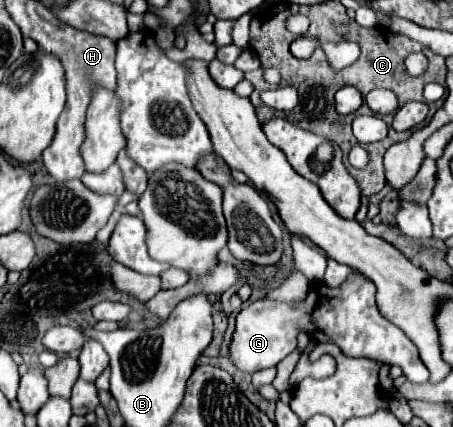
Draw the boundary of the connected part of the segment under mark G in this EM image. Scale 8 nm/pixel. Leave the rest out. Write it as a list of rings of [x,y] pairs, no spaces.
[[[353,273],[341,287],[311,283],[305,299],[285,303],[275,299],[257,299],[237,315],[237,327],[231,343],[231,359],[243,373],[267,369],[285,359],[297,345],[299,331],[313,335],[317,343],[333,343],[349,357],[367,357],[379,363],[399,365],[411,383],[427,383],[429,371],[421,363],[417,347],[375,305],[375,287],[363,275]]]

